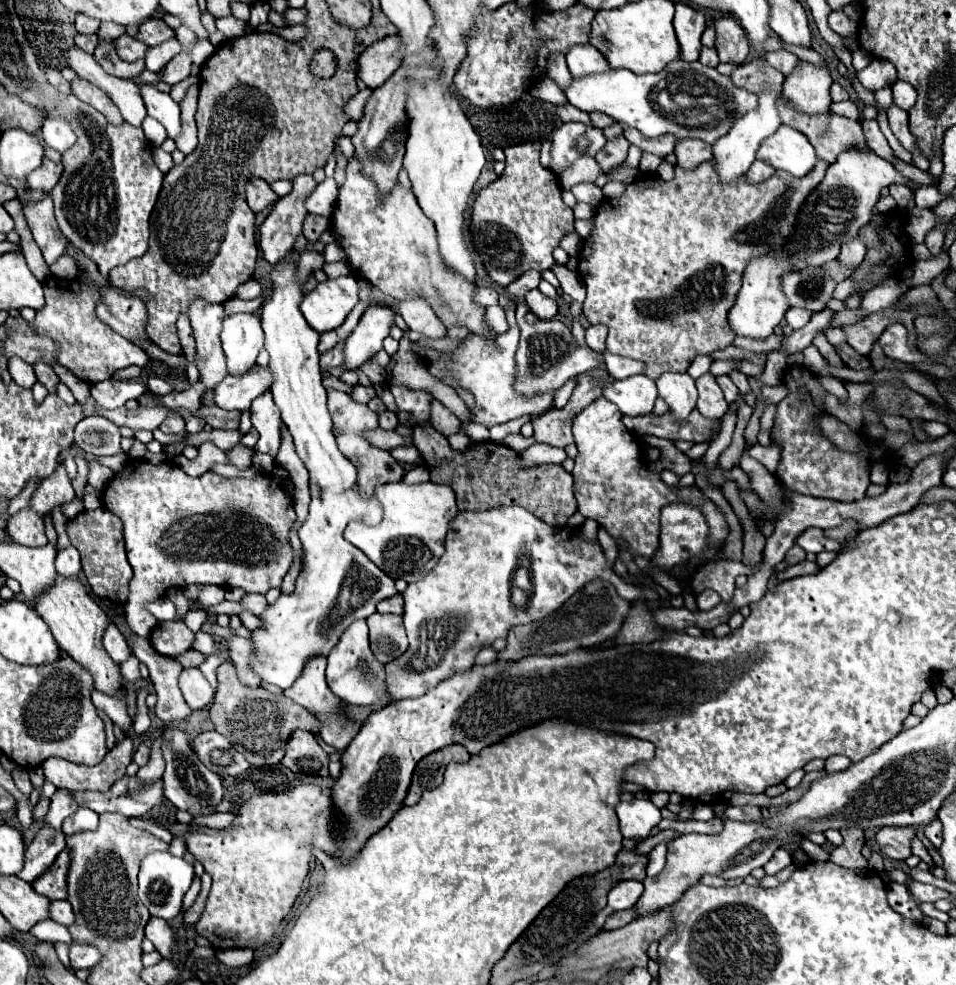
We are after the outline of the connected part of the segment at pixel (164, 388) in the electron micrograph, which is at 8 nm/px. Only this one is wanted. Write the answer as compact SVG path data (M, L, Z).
M157 376L149 377L147 388L148 391L153 392L153 394L159 394L159 396L173 392L171 385L166 380Z

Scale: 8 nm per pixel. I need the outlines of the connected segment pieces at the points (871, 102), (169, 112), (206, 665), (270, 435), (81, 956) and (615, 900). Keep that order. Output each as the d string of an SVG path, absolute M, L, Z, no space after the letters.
M856 76L854 77L853 88L864 105L872 107L876 106L874 93L864 88Z
M143 86L141 96L143 96L143 102L147 106L147 114L151 118L159 120L165 126L169 138L175 140L181 134L181 110L179 110L179 104L169 94L157 92L151 86Z
M210 655L207 657L206 661L199 667L204 676L208 678L208 681L213 686L215 692L217 688L217 678L215 676L215 671L217 667L224 662L225 661L218 656Z
M271 392L259 396L251 404L251 422L253 422L253 428L261 434L255 450L275 456L277 450L279 450L279 422L281 422L281 414L279 414L279 410L277 410L277 406L273 402Z
M69 944L69 958L72 968L91 968L95 962L101 960L101 950L89 944Z
M625 880L619 882L611 892L609 892L609 908L613 912L633 908L635 902L639 902L643 894L643 884L637 880Z

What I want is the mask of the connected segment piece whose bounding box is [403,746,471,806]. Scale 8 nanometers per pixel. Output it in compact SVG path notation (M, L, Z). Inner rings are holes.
M449 746L425 756L413 772L413 780L403 800L403 806L413 806L425 790L433 790L435 786L439 786L443 782L443 772L449 762L467 762L469 758L471 756L467 754L467 750L463 750L463 746Z

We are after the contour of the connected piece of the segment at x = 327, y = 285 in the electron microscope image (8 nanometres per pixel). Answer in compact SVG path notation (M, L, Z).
M355 276L325 280L305 296L305 300L301 302L301 312L315 332L323 334L335 330L345 322L347 314L355 308L359 300L357 292L359 286Z

